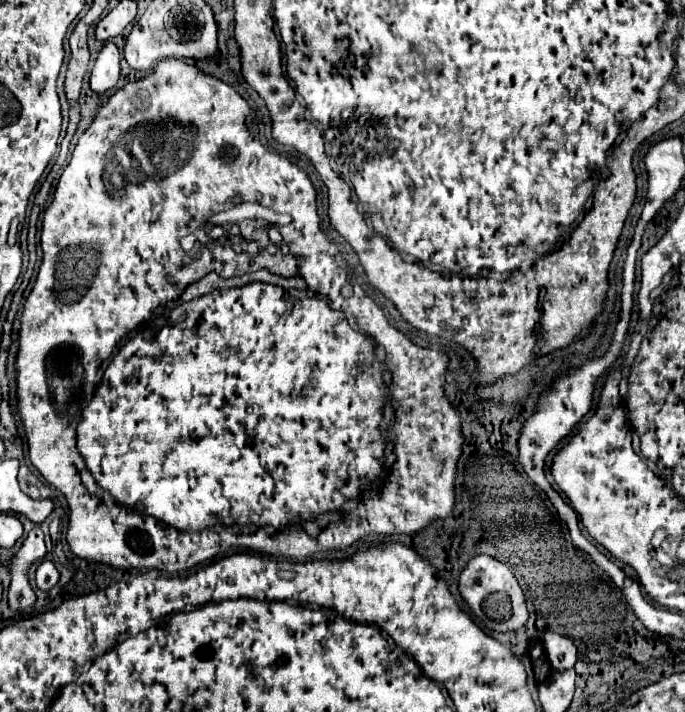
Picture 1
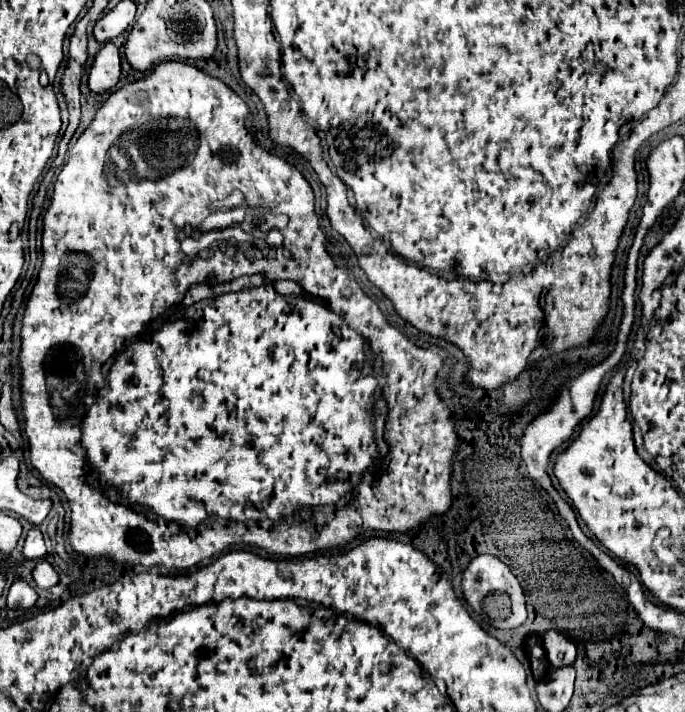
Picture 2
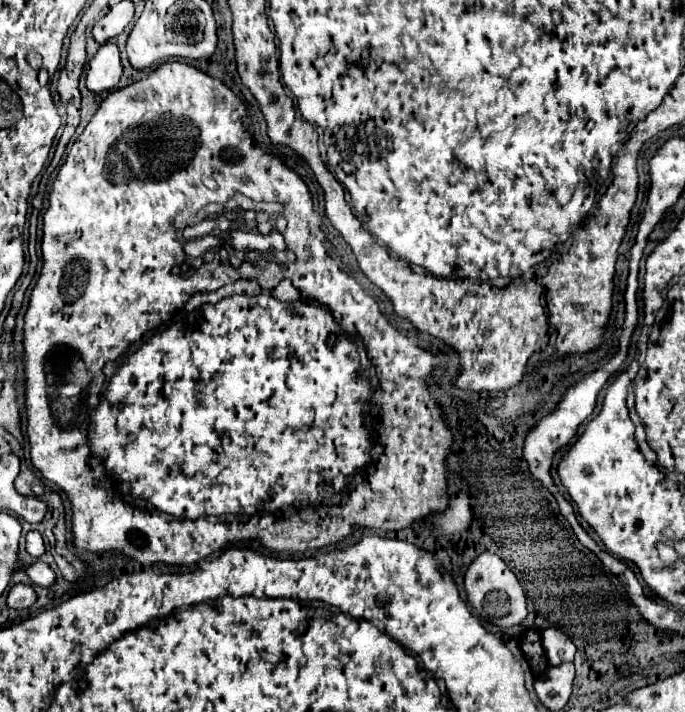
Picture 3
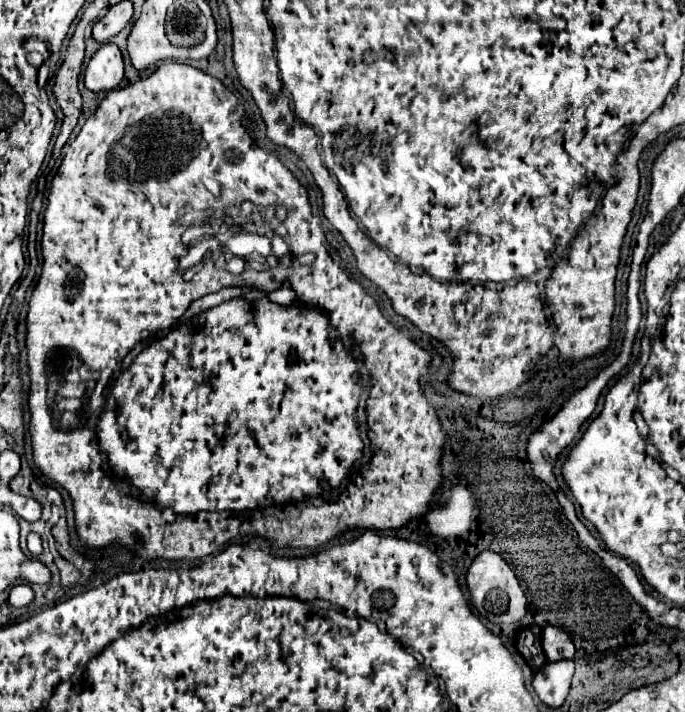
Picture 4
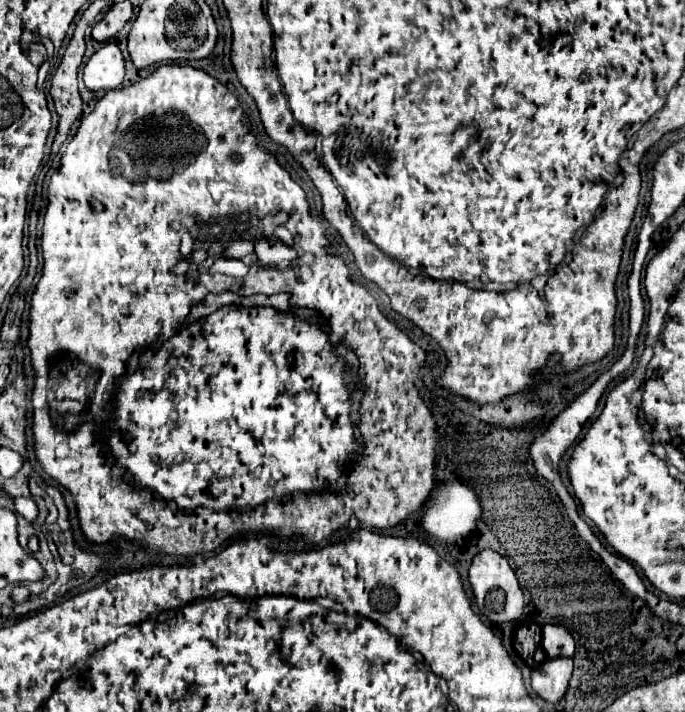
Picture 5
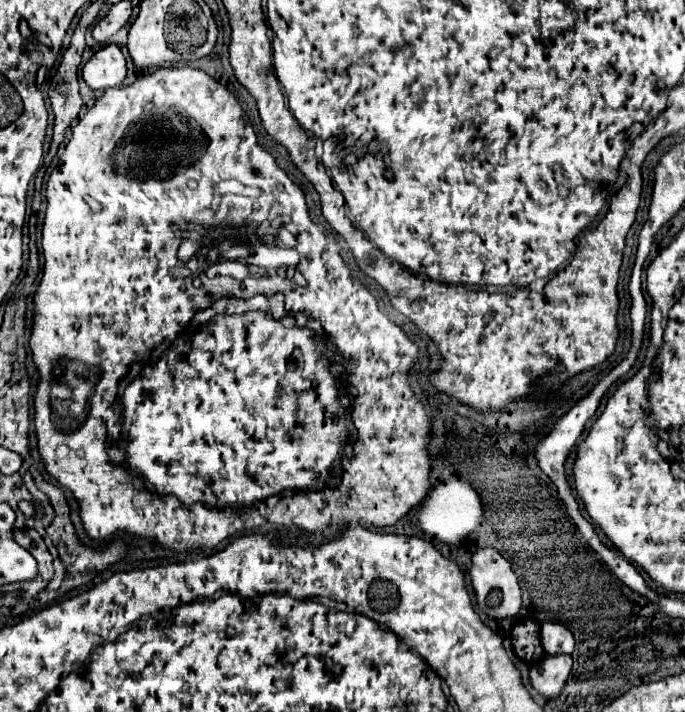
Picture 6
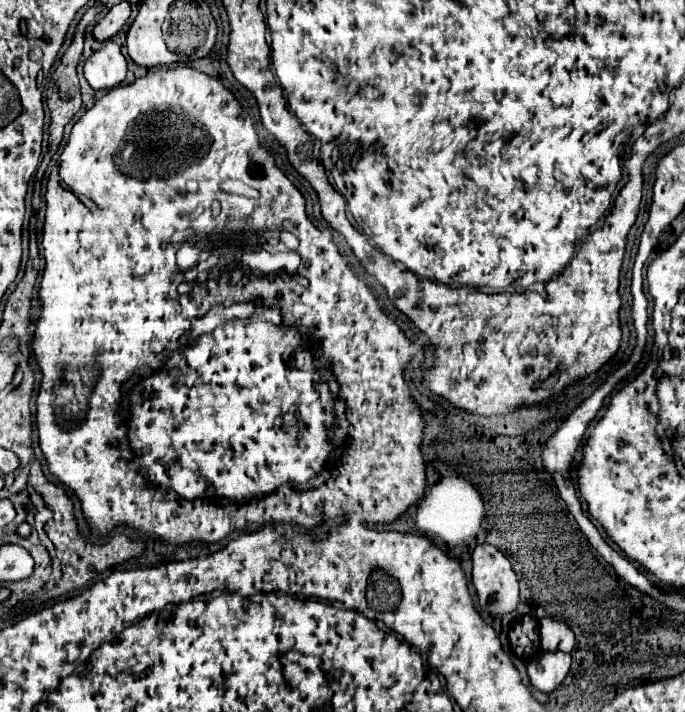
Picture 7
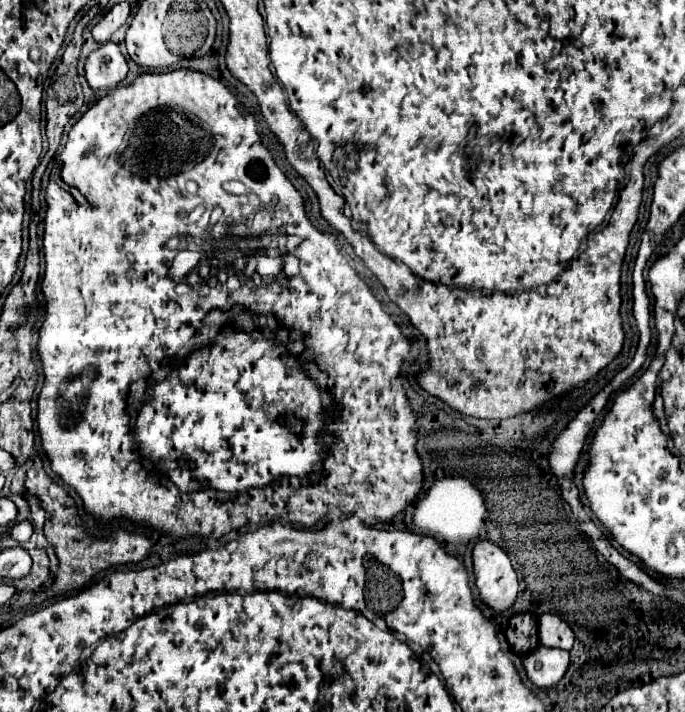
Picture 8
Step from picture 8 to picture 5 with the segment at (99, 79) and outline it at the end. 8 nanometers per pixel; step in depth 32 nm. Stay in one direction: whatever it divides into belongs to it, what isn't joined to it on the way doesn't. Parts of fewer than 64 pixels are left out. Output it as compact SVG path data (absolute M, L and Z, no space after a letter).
M114 42L104 44L84 66L84 84L90 90L112 90L124 80L124 56Z

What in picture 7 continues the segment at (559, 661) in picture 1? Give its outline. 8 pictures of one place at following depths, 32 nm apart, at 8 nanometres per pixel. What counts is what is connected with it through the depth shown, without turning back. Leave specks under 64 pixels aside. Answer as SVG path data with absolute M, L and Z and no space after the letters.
M546 616L540 620L540 644L544 650L572 652L574 632L568 628L566 622L560 622L560 620Z

